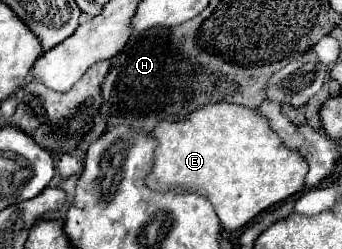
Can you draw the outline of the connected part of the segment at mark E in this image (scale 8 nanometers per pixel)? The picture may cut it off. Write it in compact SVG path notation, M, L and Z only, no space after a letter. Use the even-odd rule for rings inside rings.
M229 102L207 104L203 108L197 108L185 120L161 122L153 130L153 136L159 140L159 146L155 152L155 166L147 176L145 184L157 192L175 190L205 194L213 204L215 214L219 216L219 222L225 232L235 232L247 226L257 214L261 214L273 204L291 198L305 186L305 174L309 170L305 158L297 150L289 150L281 142L277 132L269 128L267 118L257 108L247 108Z

